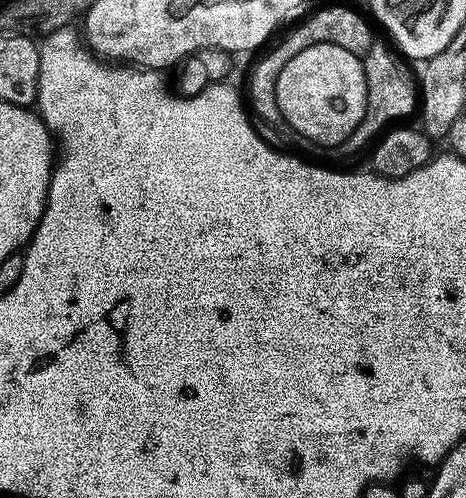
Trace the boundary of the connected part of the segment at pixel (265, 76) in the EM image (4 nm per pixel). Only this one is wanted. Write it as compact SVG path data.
M320 8L313 16L307 16L305 15L295 25L297 28L277 48L269 47L263 53L265 56L253 66L252 77L248 80L247 103L250 105L254 116L254 111L256 111L257 117L255 116L255 119L257 121L260 119L262 123L269 124L272 130L281 129L280 108L276 105L278 74L282 74L282 66L286 66L286 62L290 62L290 58L294 58L294 54L302 54L302 50L306 50L306 46L314 46L315 44L333 44L334 46L342 46L342 50L363 54L368 52L370 46L374 43L373 25L371 23L368 25L352 8Z

